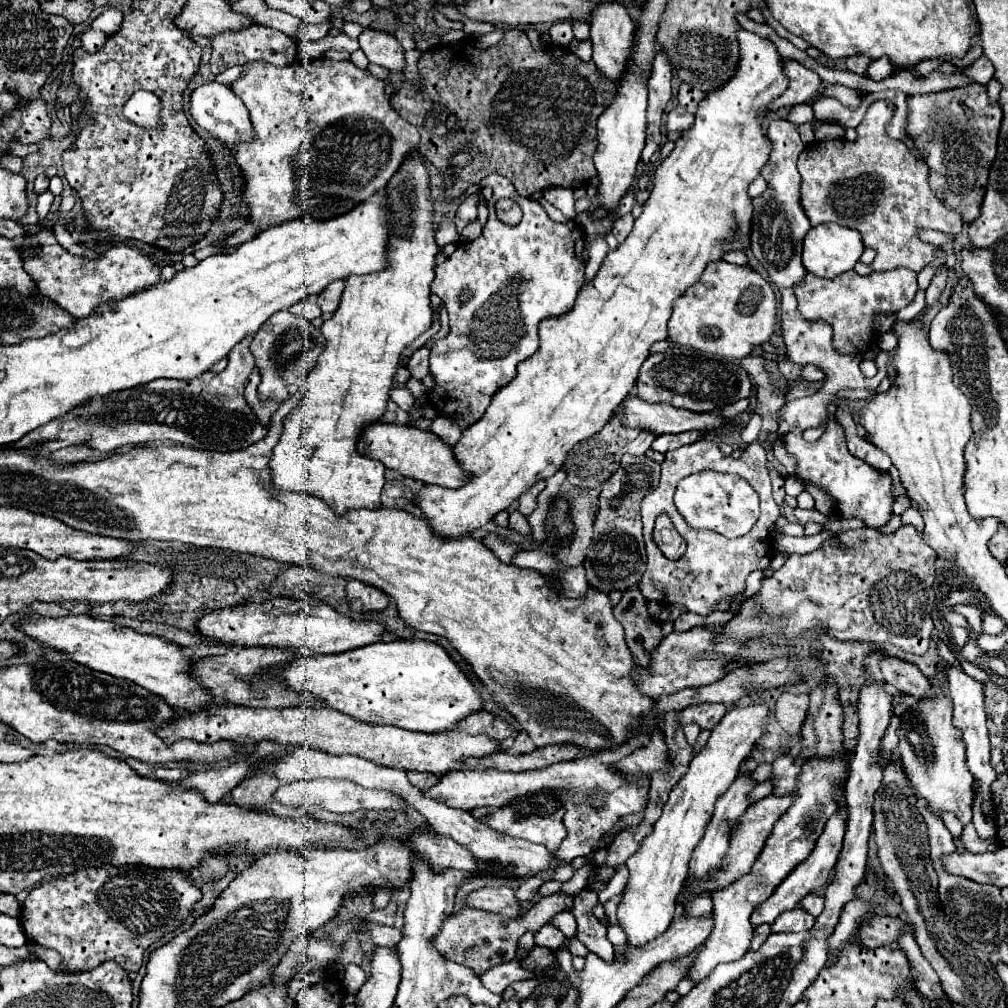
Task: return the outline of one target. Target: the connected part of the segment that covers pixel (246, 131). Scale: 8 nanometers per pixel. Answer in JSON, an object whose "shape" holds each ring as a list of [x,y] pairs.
{"shape":[[[204,82],[202,86],[198,86],[190,94],[190,112],[192,112],[192,118],[204,130],[208,130],[212,136],[216,136],[228,148],[234,148],[232,144],[240,142],[240,140],[252,138],[252,122],[248,118],[248,110],[242,104],[242,100],[232,94],[232,90],[228,86],[222,86],[218,82]]]}

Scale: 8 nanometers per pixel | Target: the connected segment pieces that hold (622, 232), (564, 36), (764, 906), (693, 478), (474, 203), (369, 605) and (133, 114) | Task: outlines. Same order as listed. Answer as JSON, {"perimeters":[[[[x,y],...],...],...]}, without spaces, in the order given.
{"perimeters":[[[[624,214],[612,226],[612,234],[616,236],[618,242],[624,242],[628,238],[628,234],[632,232],[632,226],[634,226],[634,216],[632,214]]],[[[554,22],[552,28],[550,28],[550,38],[552,38],[552,42],[568,46],[572,42],[572,38],[574,38],[572,24],[570,22]]],[[[842,808],[842,810],[838,810],[836,814],[830,816],[830,820],[828,820],[826,826],[824,826],[822,836],[820,836],[818,842],[816,842],[816,848],[810,852],[810,856],[808,856],[804,862],[800,862],[800,864],[794,868],[794,872],[790,872],[790,874],[782,880],[782,884],[774,890],[774,894],[772,894],[766,902],[762,902],[760,906],[754,908],[752,918],[750,918],[750,922],[752,922],[754,928],[762,926],[764,922],[774,922],[774,918],[778,918],[778,914],[782,914],[782,912],[786,912],[786,910],[792,910],[806,894],[820,890],[820,888],[828,882],[830,872],[832,872],[832,868],[836,866],[838,854],[840,854],[840,850],[842,850],[846,822],[848,822],[848,812],[846,812],[846,808]]],[[[698,472],[682,479],[674,494],[674,504],[692,528],[714,530],[726,538],[744,536],[758,520],[758,494],[742,478],[726,472]]],[[[470,194],[458,208],[456,216],[464,222],[474,222],[478,218],[478,204],[480,204],[480,198],[476,194]]],[[[354,578],[346,584],[348,602],[354,610],[384,610],[390,604],[390,598],[386,592],[378,590],[376,586],[370,586],[366,582],[358,582]]],[[[134,92],[124,104],[124,116],[136,126],[156,128],[160,126],[160,98],[152,92]]]]}

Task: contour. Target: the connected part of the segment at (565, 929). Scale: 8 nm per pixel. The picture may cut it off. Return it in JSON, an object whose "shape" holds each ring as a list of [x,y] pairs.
{"shape":[[[563,911],[561,916],[555,916],[551,923],[562,931],[566,938],[576,936],[577,924],[570,911]]]}

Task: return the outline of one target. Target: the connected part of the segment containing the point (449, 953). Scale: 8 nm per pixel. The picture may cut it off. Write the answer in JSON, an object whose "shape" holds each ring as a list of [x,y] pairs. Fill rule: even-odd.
{"shape":[[[560,892],[542,898],[540,902],[536,902],[530,908],[530,912],[526,912],[524,916],[516,916],[516,918],[506,918],[506,916],[500,916],[494,912],[482,912],[482,910],[474,910],[474,908],[462,908],[460,912],[456,912],[444,920],[442,930],[436,934],[436,938],[432,938],[432,946],[446,960],[468,966],[474,970],[474,974],[482,976],[488,968],[502,964],[502,962],[510,962],[516,956],[518,938],[524,932],[540,930],[544,924],[550,922],[550,918],[554,914],[558,914],[560,910],[570,910],[570,908],[572,908],[572,898],[566,898]]]}

